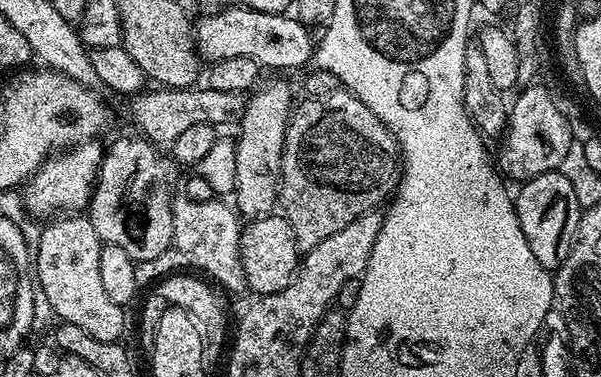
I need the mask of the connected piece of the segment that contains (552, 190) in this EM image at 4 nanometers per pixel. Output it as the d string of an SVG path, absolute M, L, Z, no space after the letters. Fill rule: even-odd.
M555 170L539 176L531 176L521 185L522 188L513 197L514 212L520 222L520 230L524 230L524 238L528 238L528 246L532 254L540 262L540 266L556 270L568 258L570 247L574 244L574 235L584 211L578 205L578 192L574 184L565 176L565 171Z

